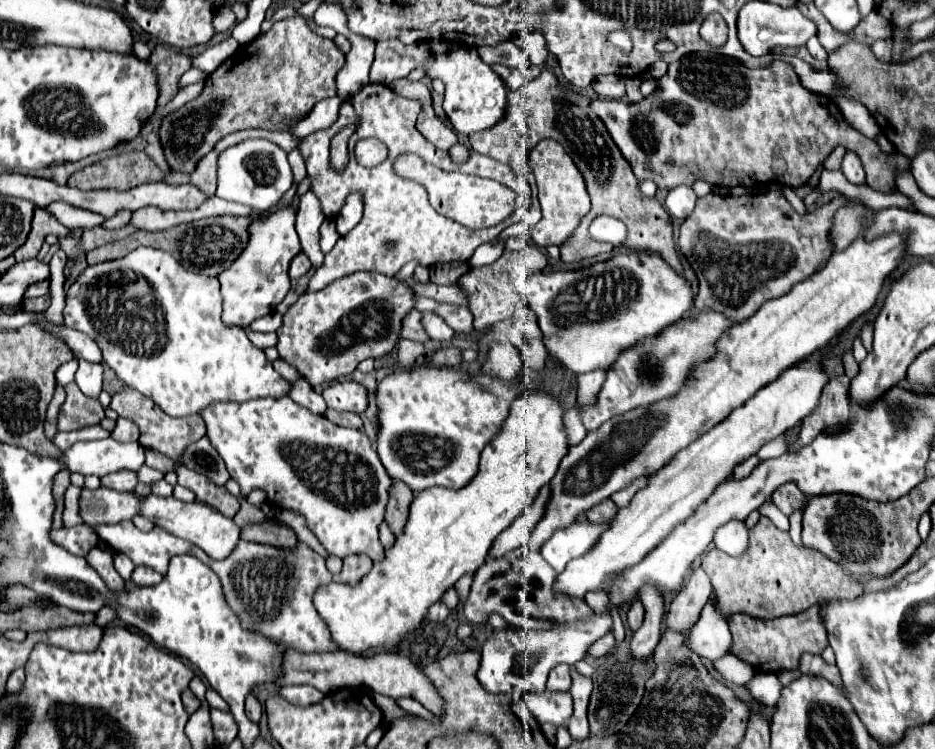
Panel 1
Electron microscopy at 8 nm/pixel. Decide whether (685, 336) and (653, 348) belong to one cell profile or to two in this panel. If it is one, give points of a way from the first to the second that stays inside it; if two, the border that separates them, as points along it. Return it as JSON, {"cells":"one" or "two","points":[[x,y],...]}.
{"cells":"one","points":[[669,344]]}

